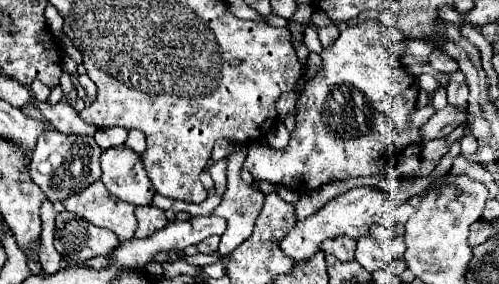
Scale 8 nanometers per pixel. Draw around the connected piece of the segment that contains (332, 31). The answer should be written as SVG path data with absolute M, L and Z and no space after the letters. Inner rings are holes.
M336 25L318 27L318 35L320 35L320 41L322 41L322 45L324 45L324 47L326 47L326 45L330 45L330 43L334 43L334 41L338 39L338 33L340 33L340 29L338 29Z

